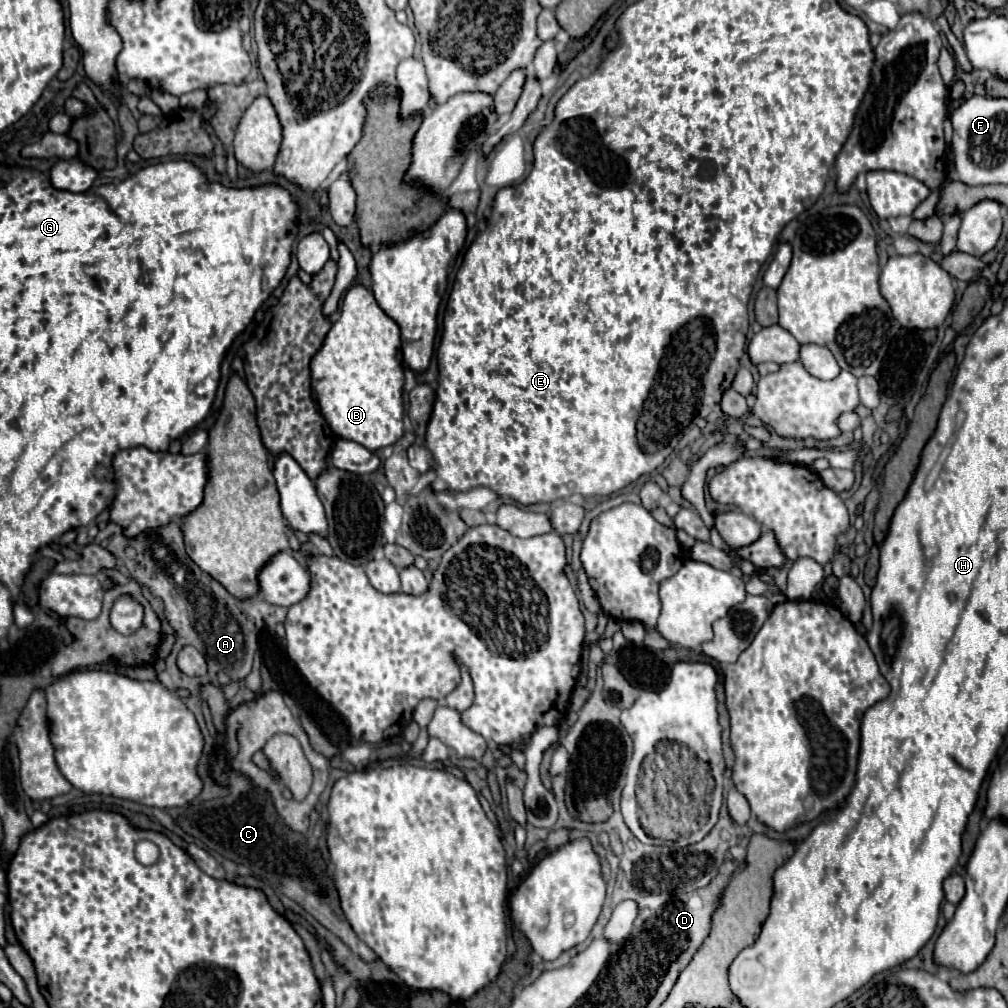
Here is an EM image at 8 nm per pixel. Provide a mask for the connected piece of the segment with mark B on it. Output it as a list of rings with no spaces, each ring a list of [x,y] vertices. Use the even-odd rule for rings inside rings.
[[[351,286],[339,308],[339,318],[333,322],[315,358],[311,358],[313,398],[325,422],[335,432],[335,436],[353,440],[371,452],[391,446],[403,436],[401,394],[403,394],[405,374],[403,374],[403,360],[399,356],[399,346],[401,346],[399,326],[379,308],[373,292],[369,292],[365,286]]]

